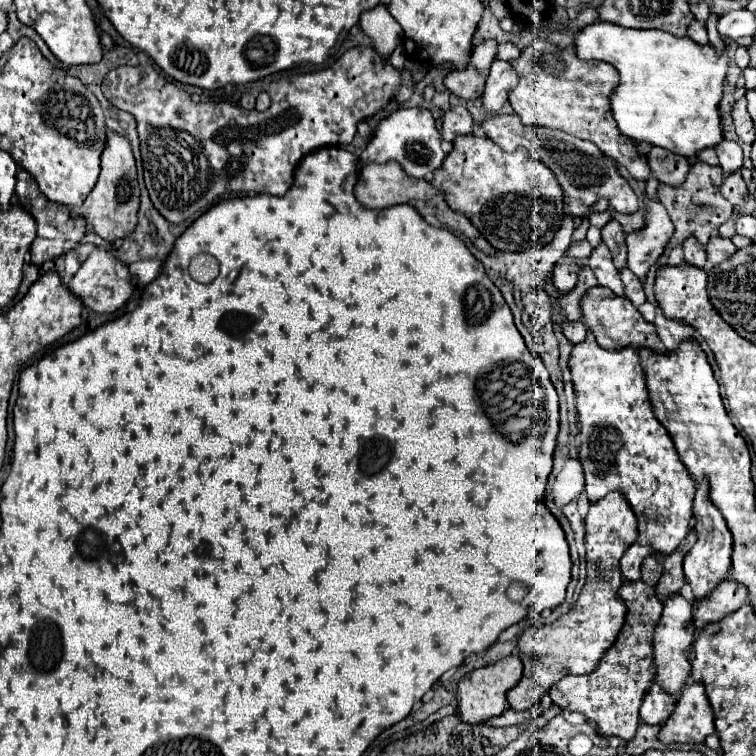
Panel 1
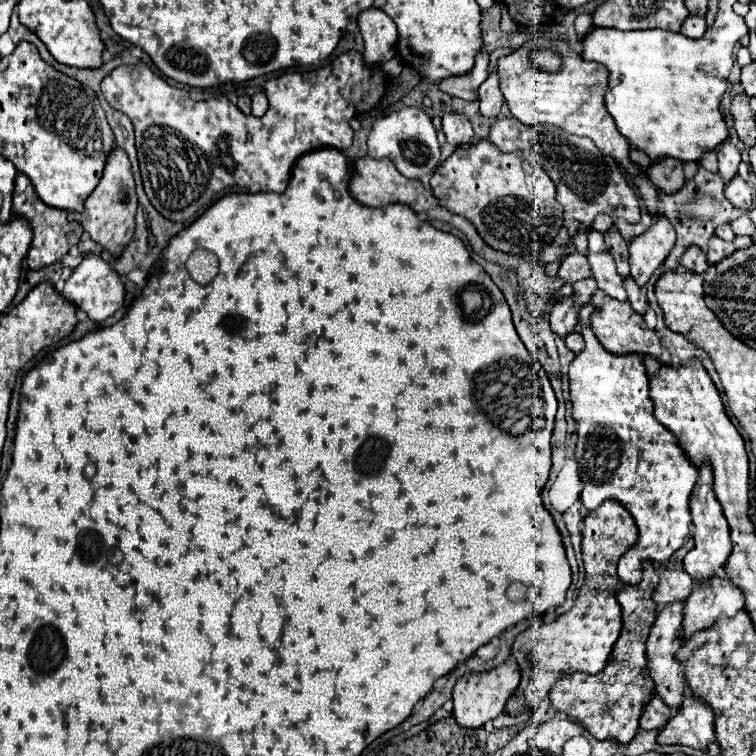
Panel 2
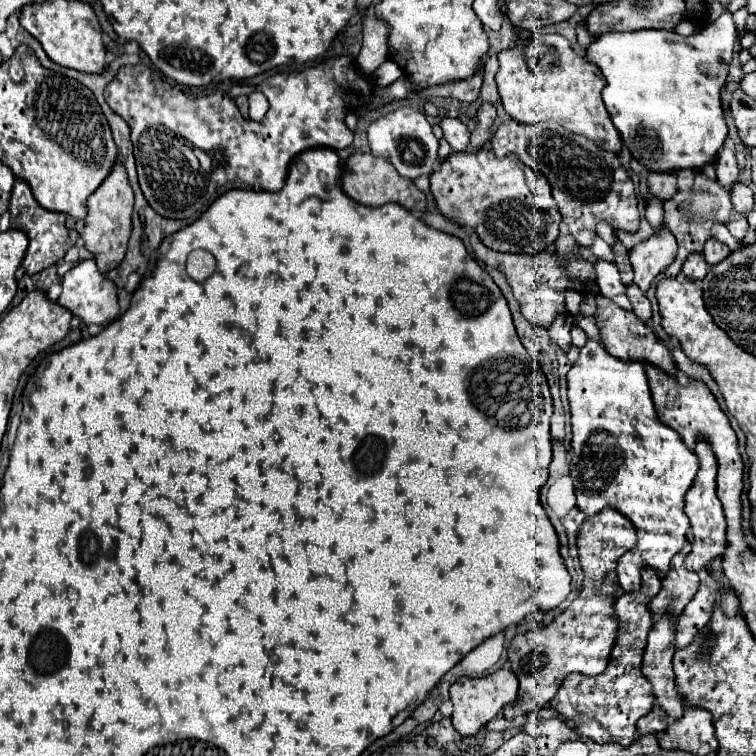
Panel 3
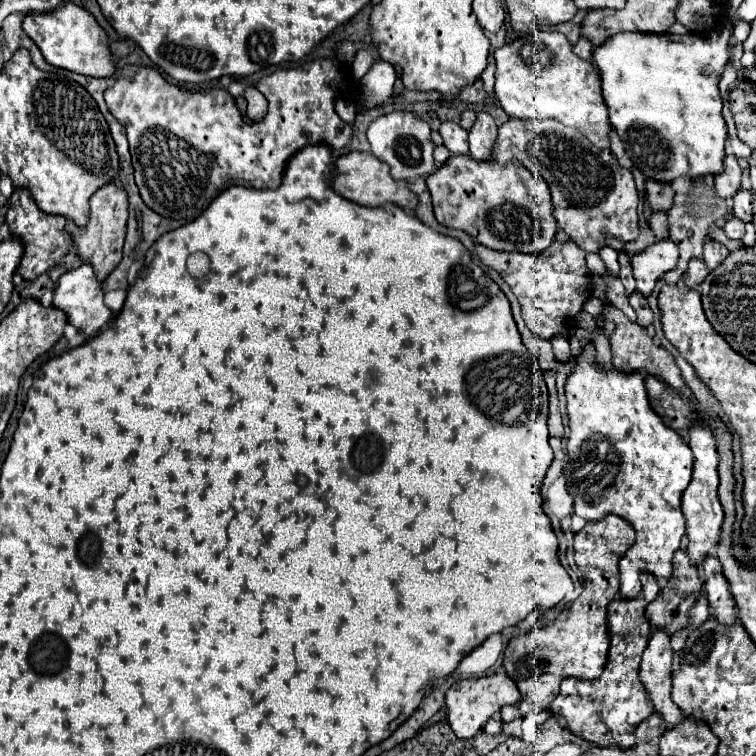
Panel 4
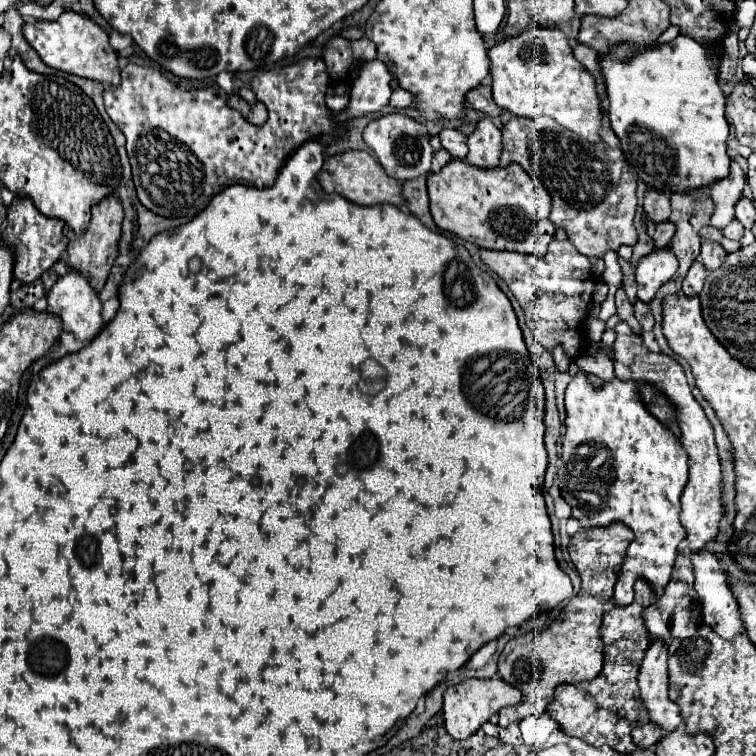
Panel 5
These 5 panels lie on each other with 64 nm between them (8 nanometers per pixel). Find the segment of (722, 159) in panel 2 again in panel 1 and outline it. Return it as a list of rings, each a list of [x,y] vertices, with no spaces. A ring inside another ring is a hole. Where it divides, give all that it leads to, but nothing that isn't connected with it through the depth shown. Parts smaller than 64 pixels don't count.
[[[720,142],[716,144],[716,152],[724,174],[730,174],[742,168],[742,148],[738,142]]]

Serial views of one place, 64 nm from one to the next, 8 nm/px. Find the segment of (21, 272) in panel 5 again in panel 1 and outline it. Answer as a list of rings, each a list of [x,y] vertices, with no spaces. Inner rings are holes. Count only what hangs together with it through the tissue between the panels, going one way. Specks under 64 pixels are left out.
[[[18,166],[18,182],[16,182],[16,196],[18,196],[18,202],[28,208],[28,212],[36,218],[36,224],[38,224],[38,236],[36,240],[32,242],[30,246],[30,260],[32,264],[42,264],[46,260],[52,260],[56,256],[62,256],[62,254],[68,254],[82,238],[84,238],[84,232],[86,232],[86,220],[82,216],[76,216],[72,218],[70,216],[70,210],[66,206],[60,206],[52,200],[48,200],[46,196],[42,196],[36,180],[32,178],[32,174],[28,170],[24,170],[22,166]]]

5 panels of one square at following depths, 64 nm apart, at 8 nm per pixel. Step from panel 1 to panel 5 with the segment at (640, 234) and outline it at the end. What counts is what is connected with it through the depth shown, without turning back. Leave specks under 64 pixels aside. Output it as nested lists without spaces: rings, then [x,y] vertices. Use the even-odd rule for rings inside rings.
[[[670,246],[652,250],[636,264],[636,284],[638,284],[638,298],[642,302],[650,302],[656,290],[668,282],[678,268],[678,260]]]

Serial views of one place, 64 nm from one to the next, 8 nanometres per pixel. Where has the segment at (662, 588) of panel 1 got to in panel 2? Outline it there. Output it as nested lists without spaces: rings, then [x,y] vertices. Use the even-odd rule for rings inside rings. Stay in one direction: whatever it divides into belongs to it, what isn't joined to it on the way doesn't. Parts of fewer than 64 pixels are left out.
[[[670,560],[660,574],[660,582],[654,590],[654,600],[660,604],[670,604],[672,600],[686,600],[692,588],[692,578],[676,568],[678,560]]]

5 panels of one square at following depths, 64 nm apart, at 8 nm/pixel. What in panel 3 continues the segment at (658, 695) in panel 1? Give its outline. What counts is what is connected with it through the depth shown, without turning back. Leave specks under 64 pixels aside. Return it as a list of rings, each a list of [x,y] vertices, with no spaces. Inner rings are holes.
[[[654,704],[654,708],[638,722],[638,732],[640,734],[650,734],[650,732],[662,732],[668,726],[668,714]]]

